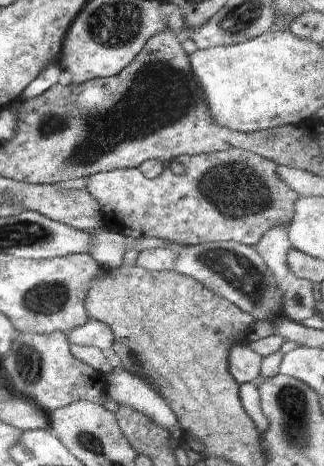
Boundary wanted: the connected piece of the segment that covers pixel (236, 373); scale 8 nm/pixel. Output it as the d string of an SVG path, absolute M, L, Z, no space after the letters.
M237 343L230 349L229 372L239 386L248 382L257 382L262 359L250 349L249 343Z

